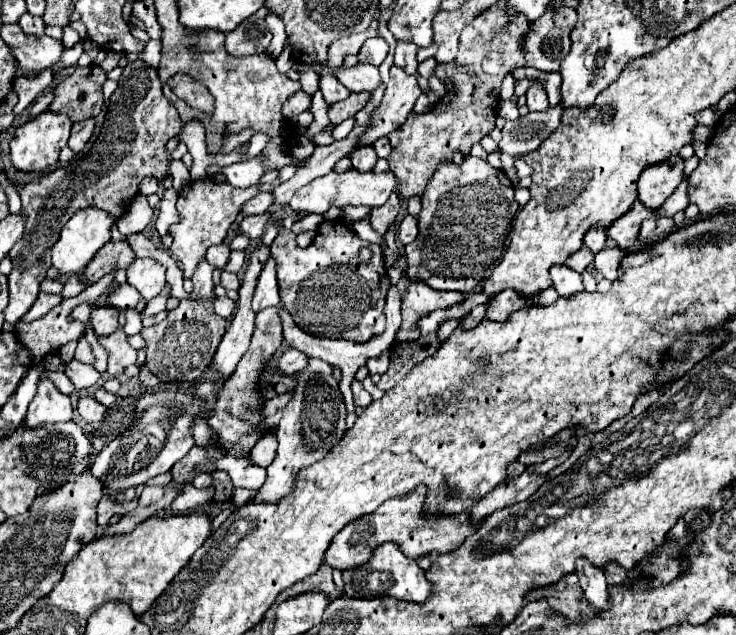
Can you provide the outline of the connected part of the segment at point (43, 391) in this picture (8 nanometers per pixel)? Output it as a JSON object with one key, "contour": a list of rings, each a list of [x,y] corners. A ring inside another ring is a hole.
{"contour":[[[42,376],[38,382],[38,392],[28,406],[26,426],[36,428],[44,422],[66,422],[72,418],[70,396],[62,394],[48,376]]]}

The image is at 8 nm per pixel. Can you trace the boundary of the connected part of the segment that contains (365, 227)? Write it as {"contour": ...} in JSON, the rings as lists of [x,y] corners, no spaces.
{"contour":[[[370,216],[365,217],[362,220],[354,221],[353,228],[355,234],[360,236],[362,240],[366,242],[380,244],[382,242],[382,236],[378,234],[371,226],[369,222]]]}

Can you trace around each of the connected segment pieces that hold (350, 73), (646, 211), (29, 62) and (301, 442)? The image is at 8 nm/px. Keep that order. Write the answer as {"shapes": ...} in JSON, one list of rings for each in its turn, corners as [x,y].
{"shapes":[[[[358,62],[350,70],[342,70],[336,74],[336,78],[350,90],[350,92],[374,92],[380,84],[380,72],[372,64],[362,64]]],[[[634,202],[634,208],[626,214],[626,216],[620,216],[608,230],[608,238],[616,240],[616,244],[630,252],[636,248],[636,238],[638,238],[638,230],[640,230],[640,224],[642,220],[646,218],[654,218],[656,216],[656,210],[650,210],[650,208],[644,208],[642,202]]],[[[4,24],[2,38],[6,44],[14,46],[14,58],[18,60],[16,78],[24,72],[40,72],[52,68],[60,62],[64,54],[64,44],[50,36],[26,36],[18,24]]],[[[312,358],[308,368],[298,372],[298,386],[294,388],[294,398],[282,410],[282,420],[276,426],[278,452],[272,464],[266,468],[268,478],[252,496],[252,504],[276,504],[282,496],[290,494],[298,482],[298,472],[318,460],[322,460],[330,448],[334,448],[346,432],[346,408],[338,382],[332,376],[332,366],[324,360]]]]}

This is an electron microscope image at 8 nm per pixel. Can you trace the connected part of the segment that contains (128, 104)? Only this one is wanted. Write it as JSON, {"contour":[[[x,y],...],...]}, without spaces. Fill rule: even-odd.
{"contour":[[[140,60],[130,62],[122,70],[116,92],[110,96],[104,126],[92,148],[80,158],[74,158],[68,166],[56,168],[44,174],[38,182],[26,184],[20,190],[26,228],[20,242],[16,242],[8,254],[14,268],[8,274],[10,304],[4,310],[6,322],[16,324],[36,302],[40,282],[46,278],[46,268],[52,266],[50,248],[72,214],[80,208],[94,206],[108,212],[112,218],[120,218],[138,194],[138,184],[142,178],[154,176],[162,180],[168,174],[170,162],[166,142],[174,138],[180,128],[180,116],[174,104],[170,104],[170,100],[162,94],[162,84],[156,70]]]}

